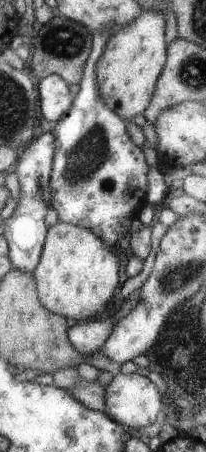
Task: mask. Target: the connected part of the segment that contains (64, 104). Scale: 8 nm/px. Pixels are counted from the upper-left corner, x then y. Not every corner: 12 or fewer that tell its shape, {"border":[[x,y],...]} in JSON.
{"border":[[56,73],[35,83],[39,116],[50,123],[74,98]]}

